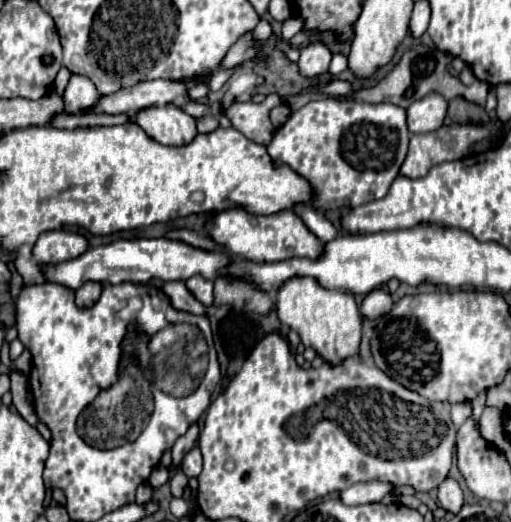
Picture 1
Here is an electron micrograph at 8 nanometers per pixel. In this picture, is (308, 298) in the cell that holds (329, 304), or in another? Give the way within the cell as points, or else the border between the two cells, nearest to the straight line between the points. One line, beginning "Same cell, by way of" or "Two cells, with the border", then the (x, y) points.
Same cell, by way of (318, 297)

